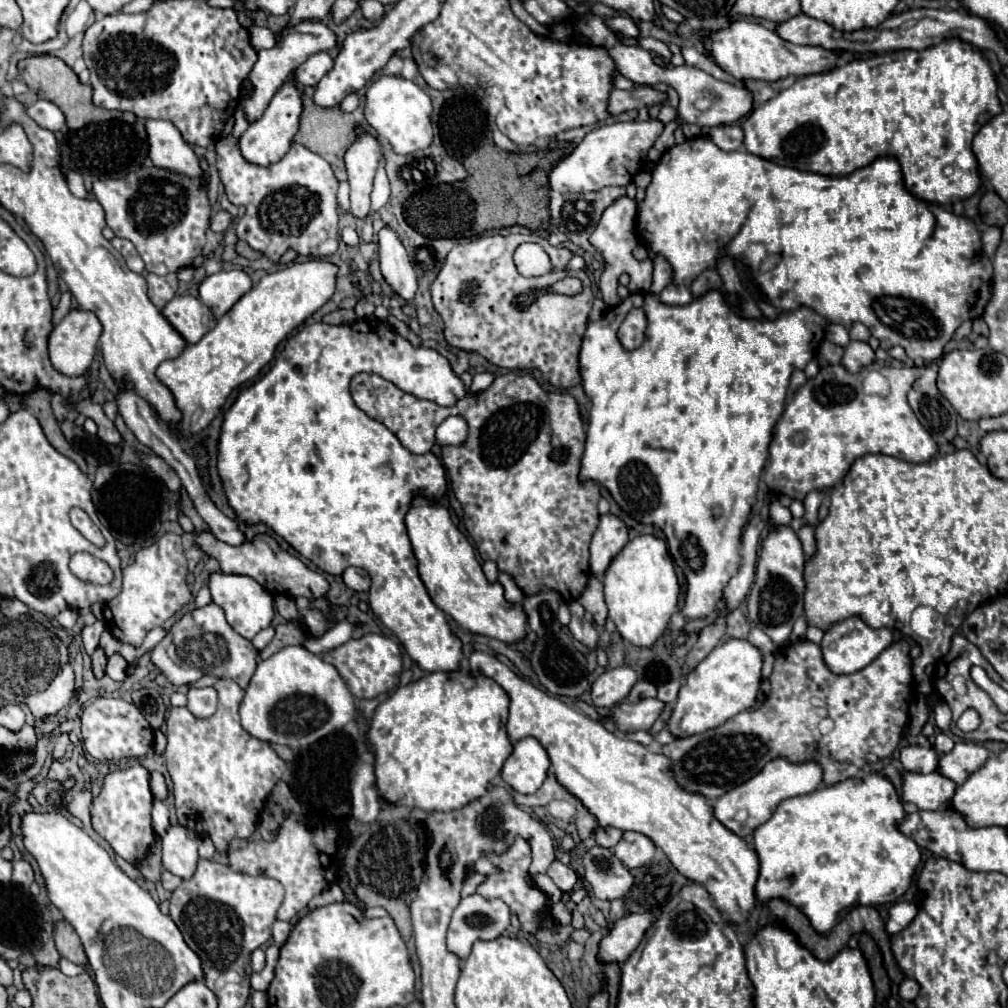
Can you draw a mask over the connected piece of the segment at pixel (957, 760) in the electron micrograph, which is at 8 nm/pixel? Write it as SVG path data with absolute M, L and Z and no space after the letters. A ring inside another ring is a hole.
M959 741L949 753L943 753L939 757L939 773L953 783L961 785L983 761L987 761L989 751L973 741Z

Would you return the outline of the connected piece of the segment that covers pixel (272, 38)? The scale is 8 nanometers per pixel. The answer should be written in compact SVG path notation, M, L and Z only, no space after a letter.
M249 27L249 39L251 39L251 45L261 45L265 49L269 49L271 45L275 45L277 41L277 35L275 33L269 33L267 27Z

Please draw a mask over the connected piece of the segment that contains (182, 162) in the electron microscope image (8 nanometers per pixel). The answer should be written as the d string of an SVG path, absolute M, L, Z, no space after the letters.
M147 119L149 157L153 165L163 169L175 169L175 173L187 173L187 177L199 177L199 159L195 151L183 141L179 129L171 121Z

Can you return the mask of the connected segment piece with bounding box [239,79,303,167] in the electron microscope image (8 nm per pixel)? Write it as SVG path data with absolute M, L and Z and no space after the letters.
M289 79L271 99L271 103L267 105L265 113L253 121L249 125L249 129L239 137L239 147L241 147L241 155L245 157L245 161L253 163L253 165L261 165L267 167L271 163L277 163L289 149L293 135L299 129L299 113L303 111L303 103L301 103L301 95L295 87L295 81Z

